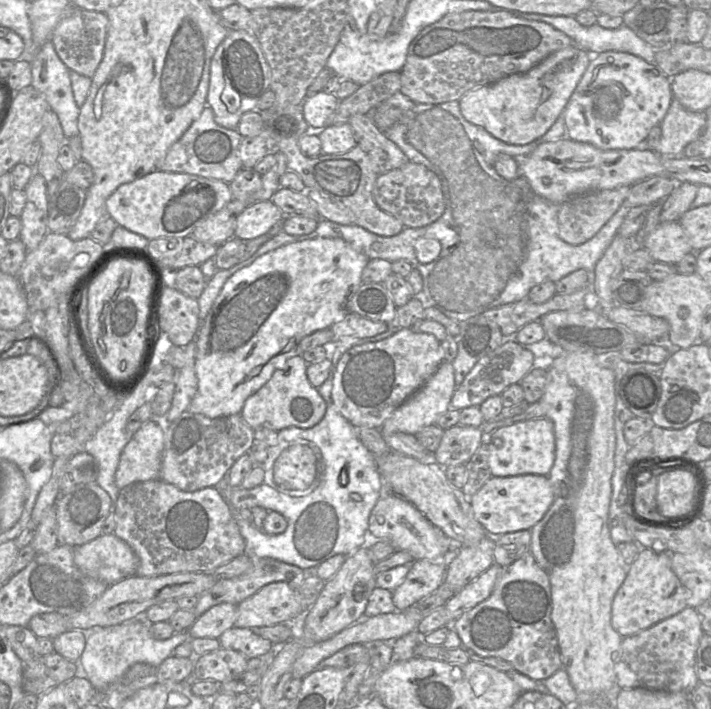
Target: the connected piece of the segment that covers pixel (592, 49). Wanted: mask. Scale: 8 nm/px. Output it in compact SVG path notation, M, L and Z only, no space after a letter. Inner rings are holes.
M517 13L529 20L542 21L565 33L573 44L591 55L606 51L625 52L639 56L650 64L655 63L655 49L637 36L629 27L606 29L595 23L583 26L574 16L549 16L539 13Z

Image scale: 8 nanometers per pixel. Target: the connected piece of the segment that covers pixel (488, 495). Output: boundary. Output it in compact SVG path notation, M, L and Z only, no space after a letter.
M537 474L492 476L470 498L476 520L484 527L487 536L493 537L520 530L531 530L544 517L553 501L554 492L548 476Z

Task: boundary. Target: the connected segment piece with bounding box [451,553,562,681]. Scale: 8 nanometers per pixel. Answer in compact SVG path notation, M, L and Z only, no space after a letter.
M531 553L524 554L501 569L489 598L463 613L451 623L458 634L462 647L481 657L500 658L509 662L515 671L535 681L543 681L562 668L561 655L555 628L551 620L552 598L550 582L545 571Z

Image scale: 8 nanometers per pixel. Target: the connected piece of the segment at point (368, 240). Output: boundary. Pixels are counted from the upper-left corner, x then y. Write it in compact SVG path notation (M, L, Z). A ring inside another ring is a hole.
M399 91L382 103L402 111L400 120L384 132L386 137L404 152L410 162L421 164L438 176L445 202L443 214L427 226L404 227L393 237L379 236L356 225L341 225L319 219L312 233L293 236L281 231L260 246L250 258L230 269L217 270L214 259L209 259L200 265L205 278L210 279L197 299L198 331L203 327L222 287L234 273L281 246L315 238L340 238L370 260L387 260L391 263L407 261L421 274L423 288L420 297L425 305L438 309L458 323L489 309L523 300L534 286L542 282L557 282L578 269L594 271L631 207L621 205L595 236L583 244L571 245L559 237L557 214L560 204L537 195L524 176L506 180L494 168L499 154L519 160L542 143L566 138L562 115L537 140L525 145L512 145L468 122L461 114L459 101L422 104ZM423 238L436 239L441 244L439 256L427 264L420 263L415 252L416 241Z

